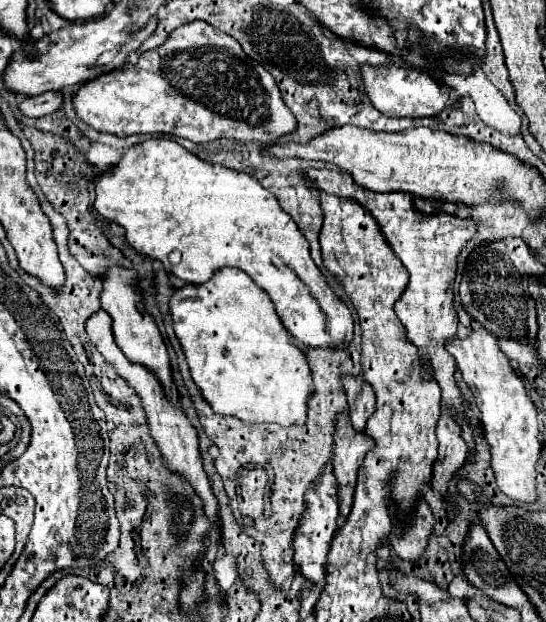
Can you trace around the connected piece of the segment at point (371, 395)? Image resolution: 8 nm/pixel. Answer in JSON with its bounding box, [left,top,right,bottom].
[341,374,375,430]

